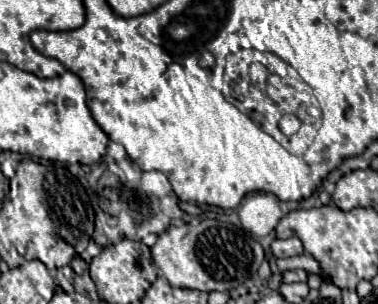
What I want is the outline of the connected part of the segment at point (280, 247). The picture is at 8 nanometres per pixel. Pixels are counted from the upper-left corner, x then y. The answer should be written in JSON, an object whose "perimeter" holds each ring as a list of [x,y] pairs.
{"perimeter":[[[287,238],[287,240],[273,240],[271,250],[275,254],[275,258],[289,258],[289,256],[297,256],[303,254],[303,246],[299,242],[299,238]]]}

